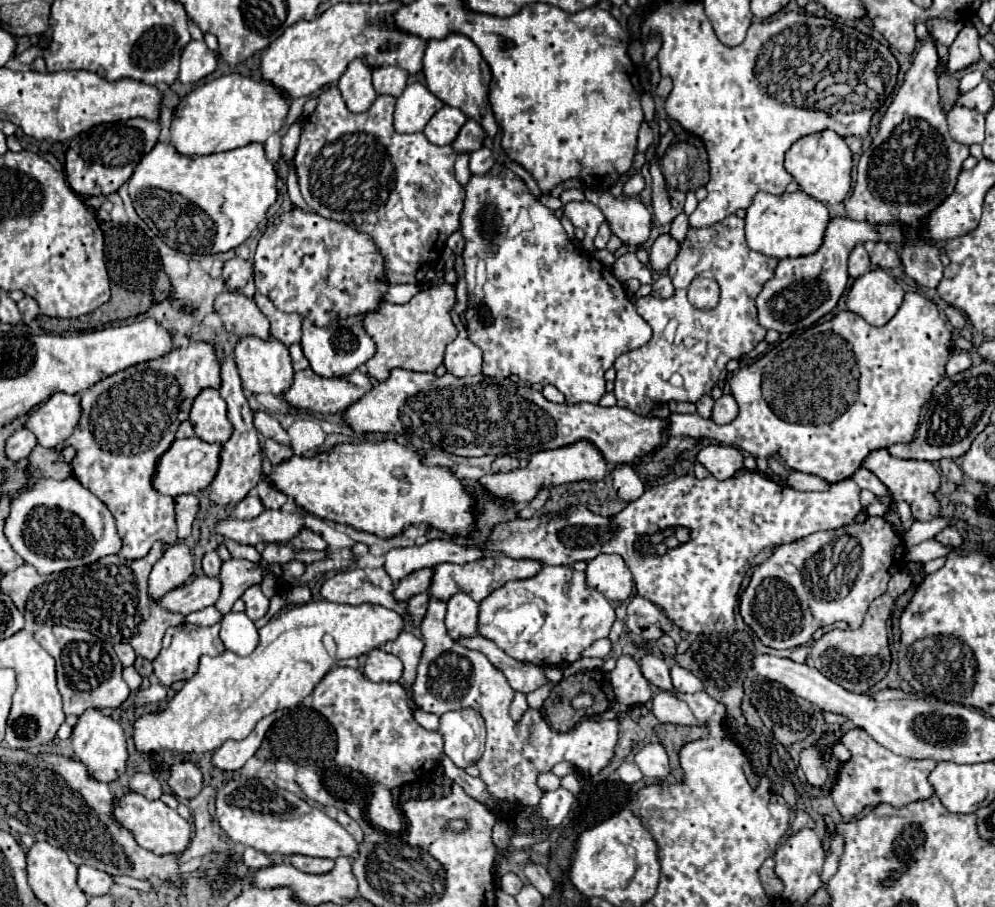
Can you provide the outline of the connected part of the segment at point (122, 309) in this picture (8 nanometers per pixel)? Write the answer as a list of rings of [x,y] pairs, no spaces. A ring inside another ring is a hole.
[[[101,222],[101,228],[105,232],[105,260],[107,260],[107,272],[111,280],[111,300],[97,308],[95,312],[87,316],[79,316],[75,320],[61,320],[61,318],[49,318],[39,316],[37,322],[45,332],[79,332],[79,330],[93,330],[95,326],[103,326],[115,320],[127,320],[131,316],[143,314],[151,308],[151,304],[161,302],[167,298],[171,290],[171,282],[167,274],[163,272],[163,264],[159,260],[157,248],[153,244],[153,234],[149,228],[139,226],[131,228],[131,224],[115,224],[115,222]]]

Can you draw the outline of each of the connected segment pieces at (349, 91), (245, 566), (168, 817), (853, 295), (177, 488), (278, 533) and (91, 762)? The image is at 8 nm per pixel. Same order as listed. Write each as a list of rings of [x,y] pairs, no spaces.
[[[353,60],[339,78],[341,96],[351,112],[367,112],[377,92],[371,82],[371,68],[363,60]]]
[[[231,558],[227,562],[223,562],[221,566],[221,574],[219,580],[223,584],[221,588],[221,596],[215,602],[215,608],[225,616],[231,612],[233,604],[237,598],[241,598],[241,594],[253,586],[253,584],[261,584],[265,574],[271,572],[275,582],[283,584],[283,564],[269,564],[267,568],[261,568],[255,562],[243,560],[243,558]]]
[[[127,790],[121,798],[113,800],[113,816],[119,820],[119,824],[123,824],[123,828],[127,828],[135,836],[141,848],[147,848],[149,852],[155,852],[157,856],[183,852],[191,838],[191,826],[187,820],[183,820],[177,814],[177,810],[169,808],[161,800],[147,800],[143,794],[137,794],[131,790]]]
[[[881,268],[855,280],[847,294],[847,310],[859,314],[871,326],[887,324],[903,302],[903,288]]]
[[[185,438],[185,440],[175,440],[171,448],[161,456],[157,474],[153,478],[155,490],[167,496],[179,496],[179,494],[197,494],[205,490],[211,480],[215,478],[215,472],[219,470],[219,452],[221,444],[209,444],[199,438]]]
[[[265,510],[253,520],[219,520],[213,528],[215,534],[235,540],[239,544],[257,544],[257,542],[289,542],[303,528],[299,514],[287,514],[281,510]]]
[[[87,708],[77,724],[73,726],[73,750],[75,758],[79,758],[89,770],[91,776],[101,780],[101,782],[111,782],[119,778],[125,772],[125,762],[127,762],[127,744],[125,744],[125,734],[119,722],[115,722],[111,716],[103,714],[99,708]]]

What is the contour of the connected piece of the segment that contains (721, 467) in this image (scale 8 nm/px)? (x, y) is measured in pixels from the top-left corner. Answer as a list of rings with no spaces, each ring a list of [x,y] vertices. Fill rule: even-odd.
[[[709,444],[701,448],[697,454],[697,462],[703,464],[717,480],[727,480],[743,468],[741,450],[719,444]]]

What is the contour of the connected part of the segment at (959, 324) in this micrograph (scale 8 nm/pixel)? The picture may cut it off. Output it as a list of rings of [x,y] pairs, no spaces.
[[[947,306],[947,308],[945,308],[945,316],[947,316],[947,320],[951,322],[951,326],[953,326],[955,330],[963,330],[963,328],[967,326],[967,318],[963,316],[963,312],[959,312],[959,310],[953,308],[953,306]]]

